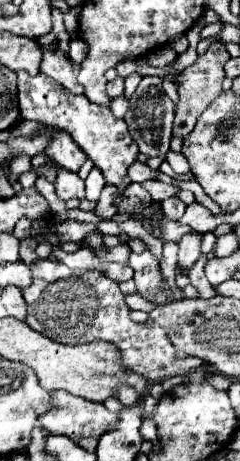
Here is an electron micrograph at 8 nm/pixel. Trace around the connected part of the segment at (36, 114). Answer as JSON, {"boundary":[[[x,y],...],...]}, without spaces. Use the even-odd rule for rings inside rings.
{"boundary":[[[18,71],[18,107],[20,119],[32,119],[46,125],[52,125],[60,131],[66,131],[74,143],[94,161],[94,165],[102,171],[104,179],[120,189],[130,183],[126,175],[126,167],[136,161],[138,147],[130,139],[128,127],[122,119],[116,119],[108,107],[94,107],[84,95],[72,95],[66,87],[58,85],[54,79],[38,73],[36,77]]]}

